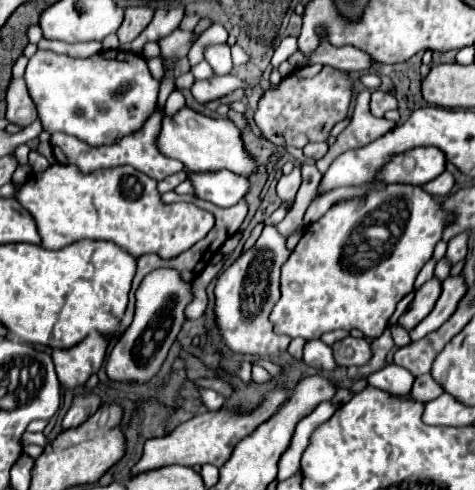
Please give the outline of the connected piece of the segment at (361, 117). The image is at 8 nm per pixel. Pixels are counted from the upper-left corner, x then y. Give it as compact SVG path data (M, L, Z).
M362 90L356 94L354 100L354 112L352 112L352 120L350 124L338 134L336 142L328 148L326 156L320 158L316 162L316 168L324 174L328 170L328 166L334 162L334 158L338 158L340 154L344 154L346 150L354 150L354 148L362 148L366 144L370 144L372 140L384 136L388 130L392 130L396 124L392 120L386 118L376 118L372 116L370 108L368 108L368 92Z

